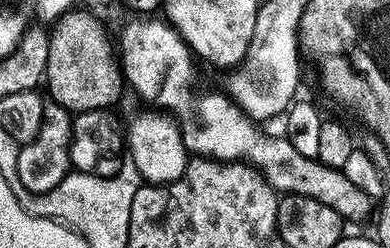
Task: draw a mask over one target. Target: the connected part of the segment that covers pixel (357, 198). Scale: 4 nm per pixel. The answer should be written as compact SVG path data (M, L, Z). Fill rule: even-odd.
M136 18L133 24L128 24L124 28L124 33L118 40L118 56L122 61L122 69L125 81L136 88L156 88L160 87L161 109L174 114L180 126L180 133L184 139L184 147L196 158L213 158L225 162L245 162L251 164L257 171L260 171L268 180L268 185L276 189L280 194L291 194L293 196L305 196L314 198L330 210L334 210L340 215L341 220L351 222L351 220L364 220L368 215L373 215L374 200L367 196L346 174L338 168L326 166L322 161L306 154L298 154L294 146L283 135L267 136L264 132L259 132L257 121L251 116L244 115L244 109L237 101L227 95L219 96L216 92L210 92L206 96L195 96L192 93L192 60L193 53L190 51L184 39L176 32L171 24L160 18Z

